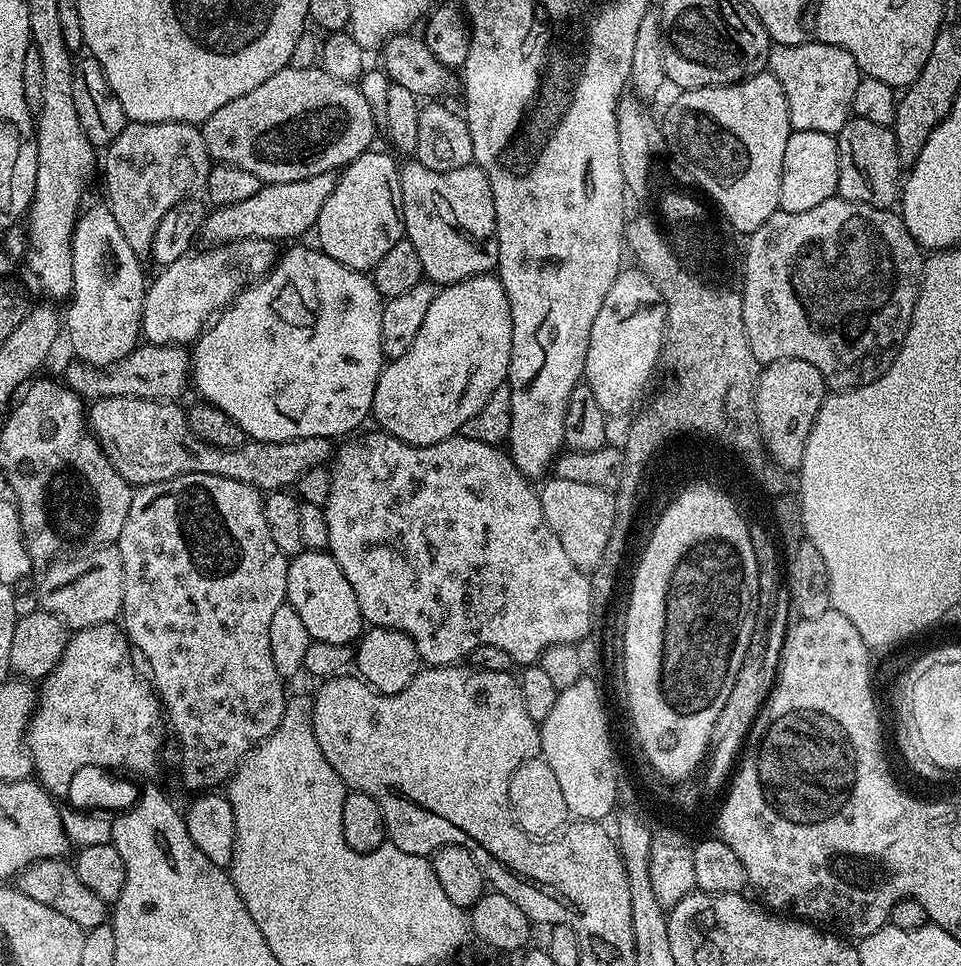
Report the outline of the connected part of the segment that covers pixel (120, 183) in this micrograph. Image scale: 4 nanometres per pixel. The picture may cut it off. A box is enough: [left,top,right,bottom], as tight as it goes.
[102,122,213,258]

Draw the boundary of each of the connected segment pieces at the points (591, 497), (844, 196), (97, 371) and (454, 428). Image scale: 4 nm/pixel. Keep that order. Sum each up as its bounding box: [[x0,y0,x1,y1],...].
[[538,479,614,570],[836,116,902,209],[62,343,190,402],[371,275,512,446]]

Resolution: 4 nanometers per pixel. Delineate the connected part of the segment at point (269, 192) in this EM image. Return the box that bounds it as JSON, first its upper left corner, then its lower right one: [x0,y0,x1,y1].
[199,171,337,246]

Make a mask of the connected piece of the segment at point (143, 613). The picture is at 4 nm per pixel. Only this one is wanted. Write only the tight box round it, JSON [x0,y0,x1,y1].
[118,474,289,794]

